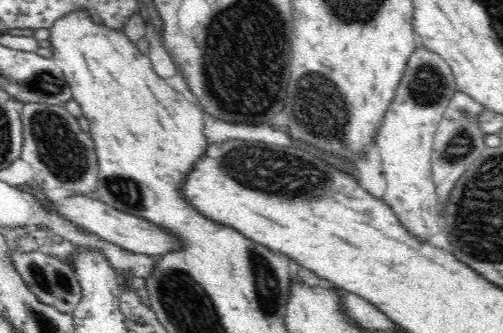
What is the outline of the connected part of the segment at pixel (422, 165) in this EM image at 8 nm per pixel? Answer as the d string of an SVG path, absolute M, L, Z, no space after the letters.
M418 47L408 57L405 71L395 88L395 97L383 117L375 143L379 148L377 169L387 180L382 199L395 212L401 225L417 239L435 243L437 247L449 249L447 237L439 227L437 209L431 207L431 141L437 135L437 125L443 119L447 107L451 107L451 97L455 91L461 91L455 83L454 75L440 55Z

